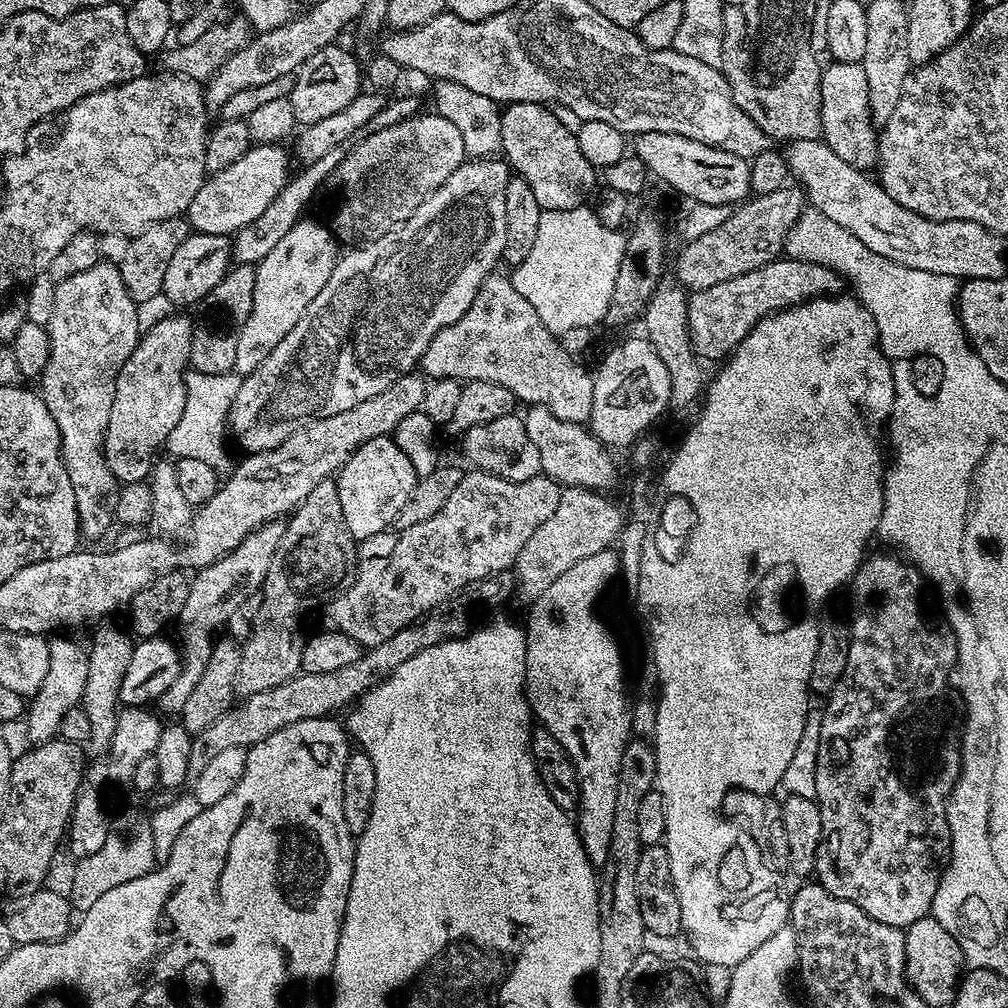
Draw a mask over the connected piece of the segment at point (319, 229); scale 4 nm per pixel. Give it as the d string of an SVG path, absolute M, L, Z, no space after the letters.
M301 218L290 234L286 234L286 238L282 238L282 242L278 242L278 246L255 265L254 306L248 319L248 328L244 331L244 339L240 342L242 364L248 370L259 369L256 367L260 359L267 352L274 351L303 322L304 315L313 311L314 305L333 283L336 244L322 225L308 219Z

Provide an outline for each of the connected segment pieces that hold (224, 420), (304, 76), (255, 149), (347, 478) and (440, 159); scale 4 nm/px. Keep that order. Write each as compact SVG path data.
M193 371L187 377L187 404L183 418L168 435L167 449L175 458L206 462L219 472L227 471L232 464L228 458L226 440L233 402L241 392L243 381L237 373L204 375Z
M339 43L327 44L318 54L314 54L303 64L295 75L296 85L290 97L294 106L294 114L301 125L317 124L322 118L330 118L330 114L344 112L354 98L361 95L362 64L355 60Z
M280 144L253 146L234 166L209 175L186 213L191 231L231 237L262 218L290 179L288 156L282 149Z
M379 436L378 438L363 444L362 447L356 451L355 455L352 456L352 459L340 469L338 473L338 481L340 480L340 486L337 485L337 488L335 489L336 495L338 495L340 498L341 512L343 514L343 525L346 527L347 532L349 532L350 535L352 535L353 538L359 542L365 540L366 538L370 538L374 534L382 534L383 532L389 531L389 529L395 525L392 523L394 523L395 520L399 521L401 519L404 507L408 505L410 498L414 494L417 479L418 477L416 475L416 471L414 470L414 466L410 462L410 458L406 458L406 454L402 454L402 450L396 445L395 439L389 438L388 436Z
M424 115L412 116L375 135L365 135L355 145L357 148L347 153L342 172L348 175L348 201L336 216L346 235L376 240L399 229L425 198L435 194L446 178L466 162L462 130L445 116Z

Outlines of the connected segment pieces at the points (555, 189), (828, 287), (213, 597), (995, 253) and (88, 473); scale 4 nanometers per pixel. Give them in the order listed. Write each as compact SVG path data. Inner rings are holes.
M514 103L501 113L503 155L509 165L534 191L543 211L557 212L583 207L597 180L598 172L586 160L576 133L558 118L551 107L538 103Z
M777 258L766 266L758 266L758 270L750 270L750 274L738 274L738 278L710 286L710 290L693 292L688 298L688 321L696 354L704 362L723 361L731 356L762 318L790 308L793 304L814 300L817 296L839 293L840 284L842 280L835 269L827 268L824 264Z
M277 522L267 525L259 532L248 537L235 552L223 557L211 568L201 568L193 580L188 584L187 600L184 610L180 612L179 619L182 622L180 630L180 653L181 663L179 678L175 680L170 690L162 694L156 701L159 711L163 714L181 715L184 704L196 686L204 672L210 657L212 656L214 644L220 631L237 612L240 601L244 602L256 595L263 589L269 574L274 571L277 563L276 551L280 548L280 539L285 539L286 528L283 523Z
M796 138L789 144L792 145L786 148L788 171L794 177L795 183L804 189L807 203L815 211L826 214L830 222L838 222L838 226L850 230L850 234L854 234L860 242L866 242L866 246L870 246L870 250L874 250L876 254L882 254L884 258L890 258L907 268L926 270L932 274L946 274L957 278L1005 275L1005 237L991 232L989 228L973 220L931 220L914 210L906 210L906 206L894 202L894 198L886 194L879 179L872 177L871 180L867 171L850 166L850 162L838 158L838 154L825 144L823 139Z
M115 263L95 264L90 266L90 270L82 270L82 274L74 274L74 278L66 278L56 285L54 314L47 327L50 358L44 375L39 377L38 392L44 397L50 414L54 414L54 422L58 422L64 465L70 474L70 482L74 482L74 500L78 502L80 530L87 539L89 536L96 540L99 536L106 535L116 520L116 507L122 485L114 478L104 457L104 439L110 422L110 410L114 406L118 374L122 366L126 366L142 335L140 316L136 311L138 305L130 298L126 282L122 282L122 274Z

